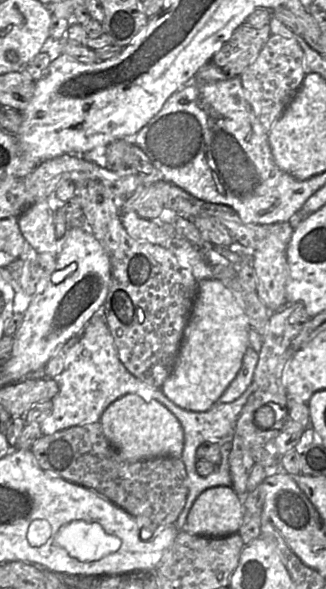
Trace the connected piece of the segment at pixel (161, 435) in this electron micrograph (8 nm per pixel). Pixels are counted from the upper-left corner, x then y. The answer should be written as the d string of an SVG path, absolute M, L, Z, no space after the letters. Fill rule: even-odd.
M136 394L124 395L112 402L103 412L99 423L112 447L128 462L156 457L181 458L184 431L179 420L163 404Z

